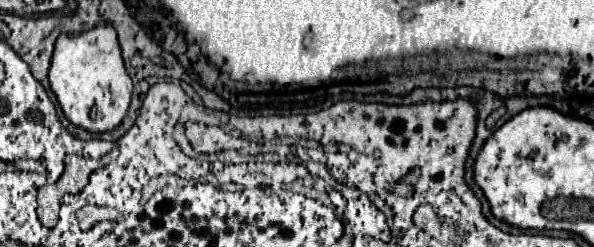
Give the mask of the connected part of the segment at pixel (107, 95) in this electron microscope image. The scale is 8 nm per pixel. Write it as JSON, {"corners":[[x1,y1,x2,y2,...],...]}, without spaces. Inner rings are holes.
{"corners":[[110,24,78,36,62,34,56,40,48,78,62,112,74,126,86,132,108,132,122,124,132,98,132,78,124,68,118,38]]}

